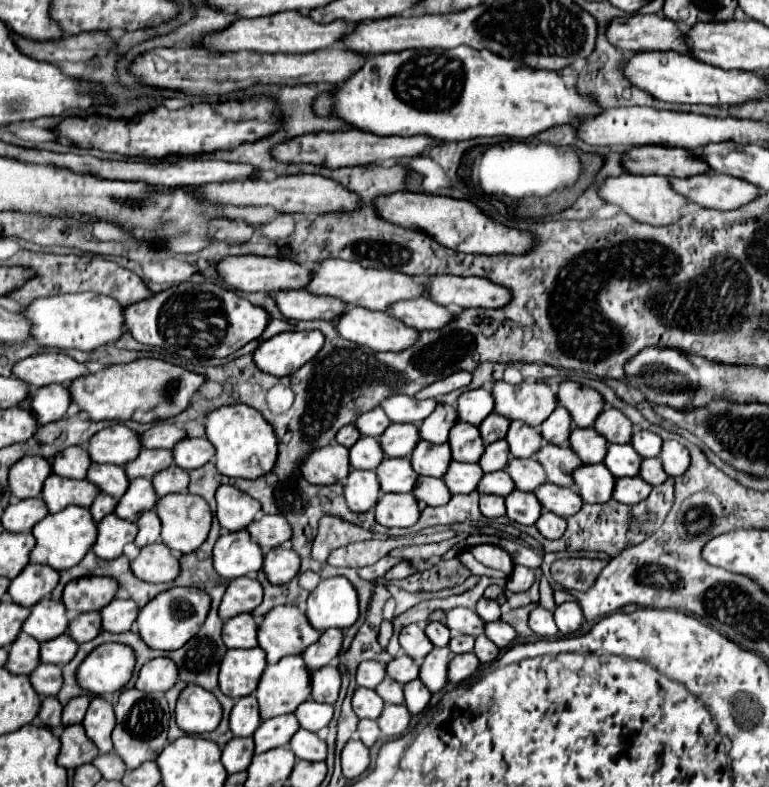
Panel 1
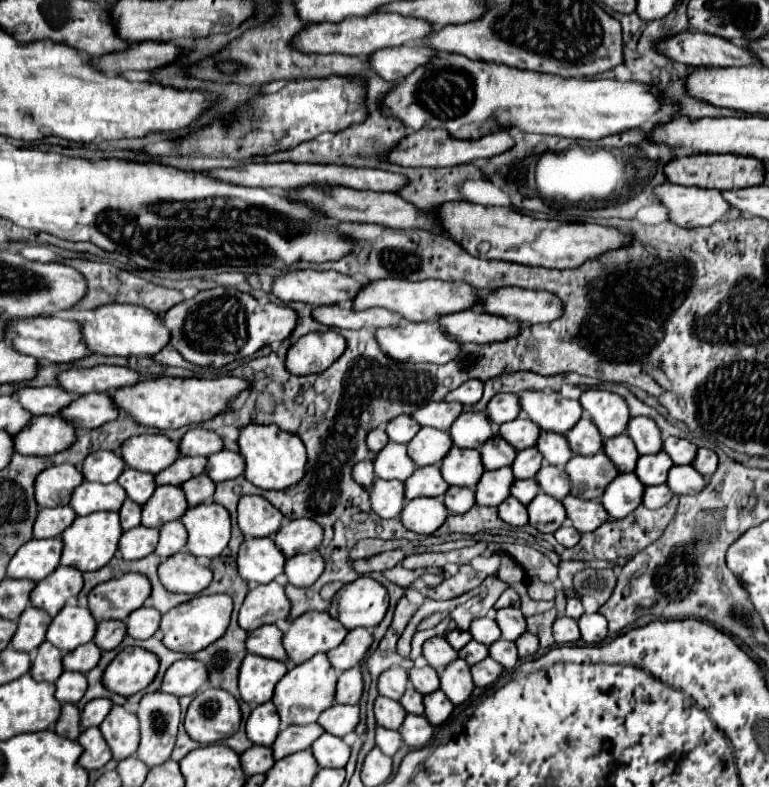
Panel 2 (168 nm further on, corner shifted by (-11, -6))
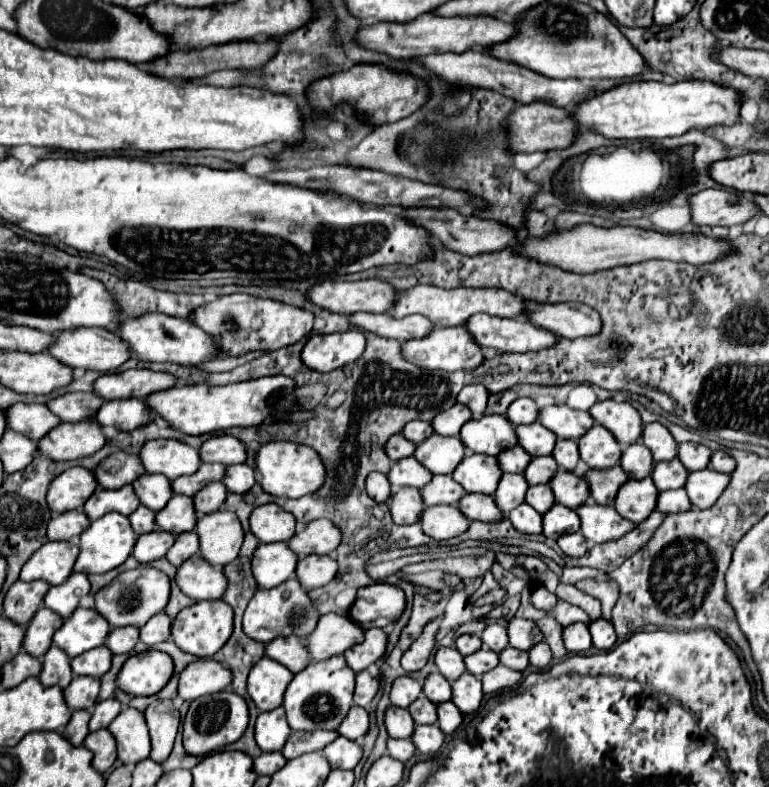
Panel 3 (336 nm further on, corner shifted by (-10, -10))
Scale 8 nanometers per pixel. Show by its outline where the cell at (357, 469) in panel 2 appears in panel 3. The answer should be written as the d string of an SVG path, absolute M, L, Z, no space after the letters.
M371 472L371 474L367 476L367 492L369 492L369 496L371 496L375 502L379 502L379 504L391 500L391 496L393 496L391 484L389 484L387 476L381 474L381 472Z

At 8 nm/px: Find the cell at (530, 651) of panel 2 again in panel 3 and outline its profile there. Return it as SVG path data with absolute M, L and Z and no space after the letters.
M545 642L535 644L535 648L529 650L529 660L531 660L531 664L533 664L535 668L545 670L545 668L551 664L551 660L553 660L553 656L551 656L551 648L547 648Z

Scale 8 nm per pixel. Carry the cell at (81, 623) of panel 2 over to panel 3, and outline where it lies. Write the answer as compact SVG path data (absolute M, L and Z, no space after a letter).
M77 608L55 632L53 644L65 650L69 658L75 658L91 648L103 646L109 630L109 622L97 610Z

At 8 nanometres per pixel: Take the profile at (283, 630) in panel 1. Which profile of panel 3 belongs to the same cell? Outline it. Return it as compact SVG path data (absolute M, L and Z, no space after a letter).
M325 614L319 620L315 632L307 638L307 648L313 660L327 660L331 656L343 654L353 644L363 642L365 630L359 628L349 616Z

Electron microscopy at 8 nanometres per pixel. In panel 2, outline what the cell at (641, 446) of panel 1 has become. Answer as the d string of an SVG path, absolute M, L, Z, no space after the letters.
M672 436L662 442L662 450L672 458L674 464L692 464L696 454L696 446L692 446L692 442Z

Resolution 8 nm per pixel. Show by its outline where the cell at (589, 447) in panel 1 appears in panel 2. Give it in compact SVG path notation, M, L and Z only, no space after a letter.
M626 434L606 438L604 440L604 454L612 460L612 464L616 464L618 472L634 472L638 452L634 448L634 442L628 440Z

